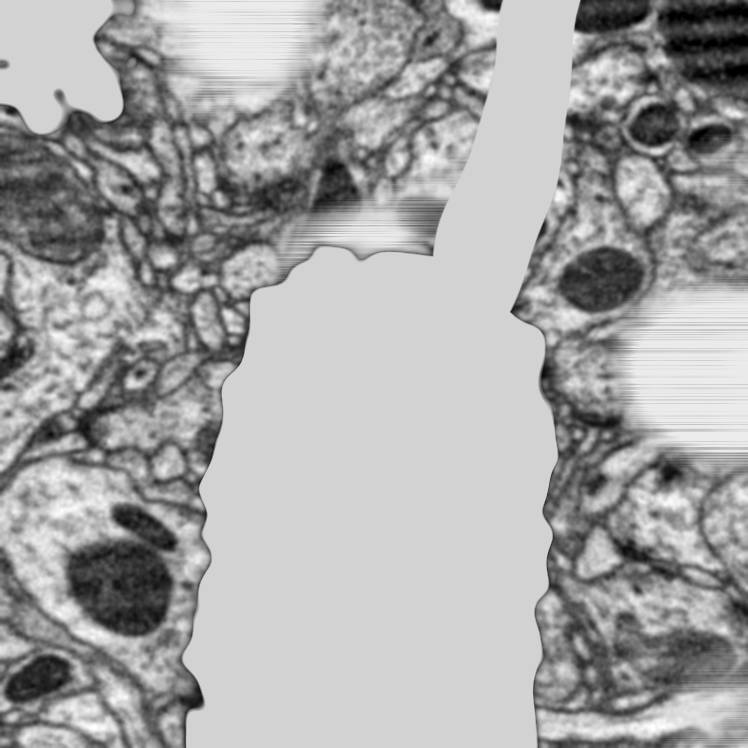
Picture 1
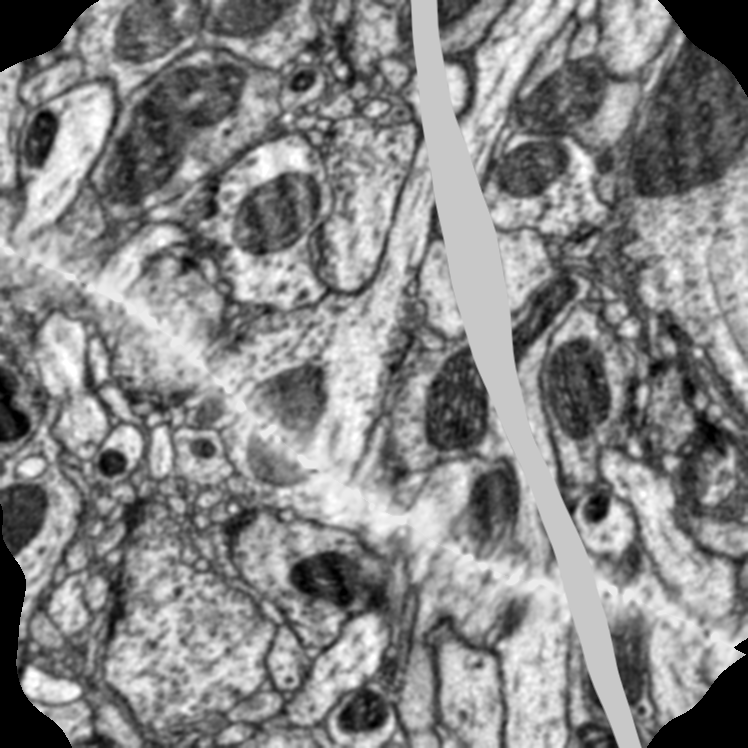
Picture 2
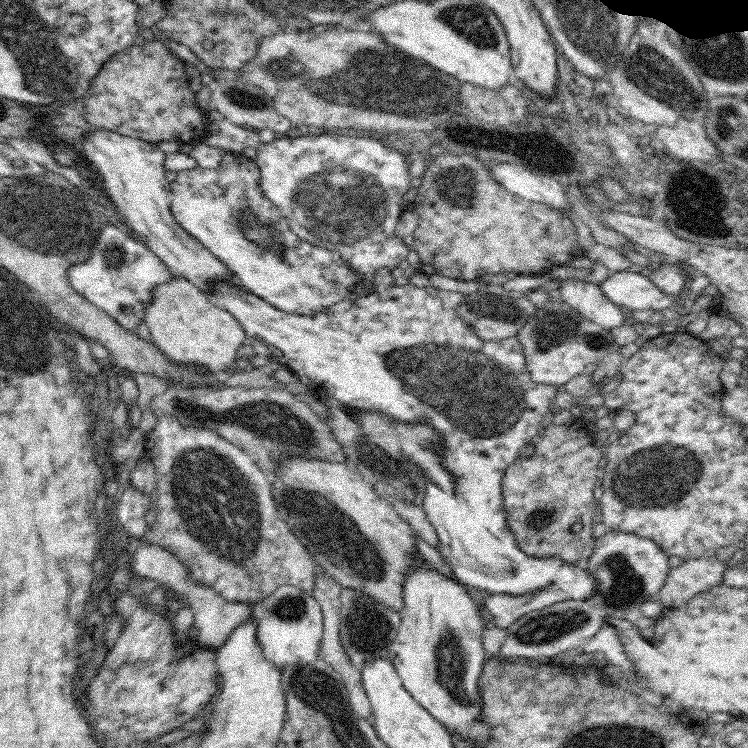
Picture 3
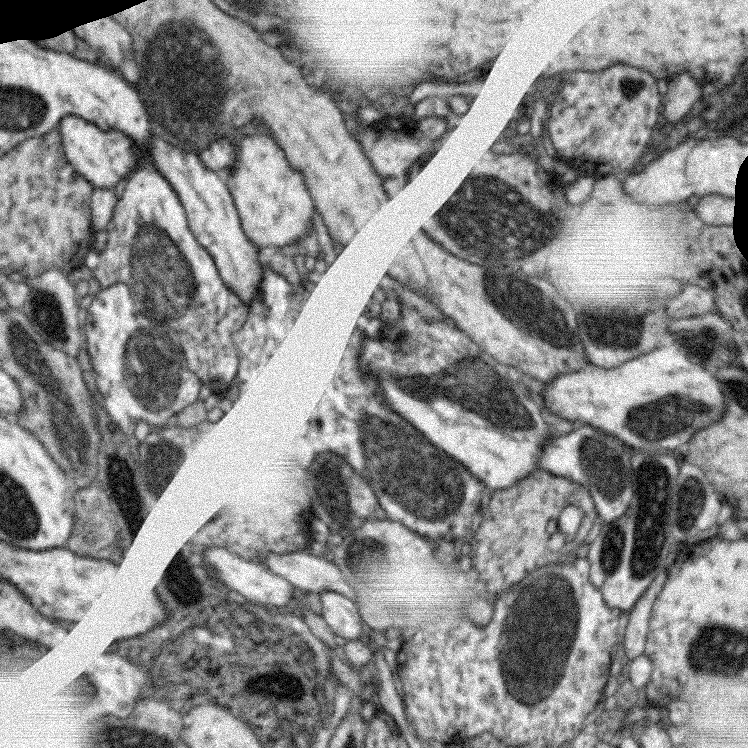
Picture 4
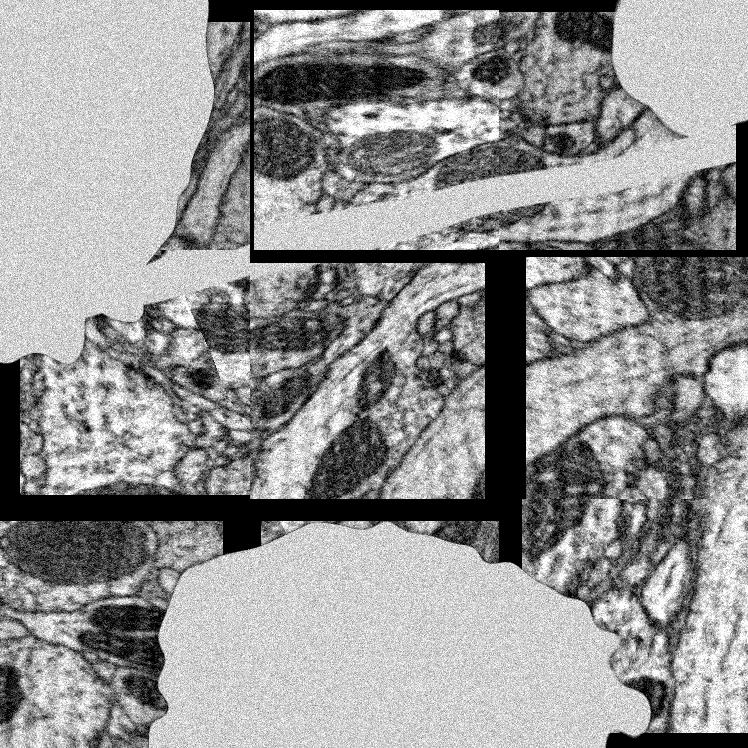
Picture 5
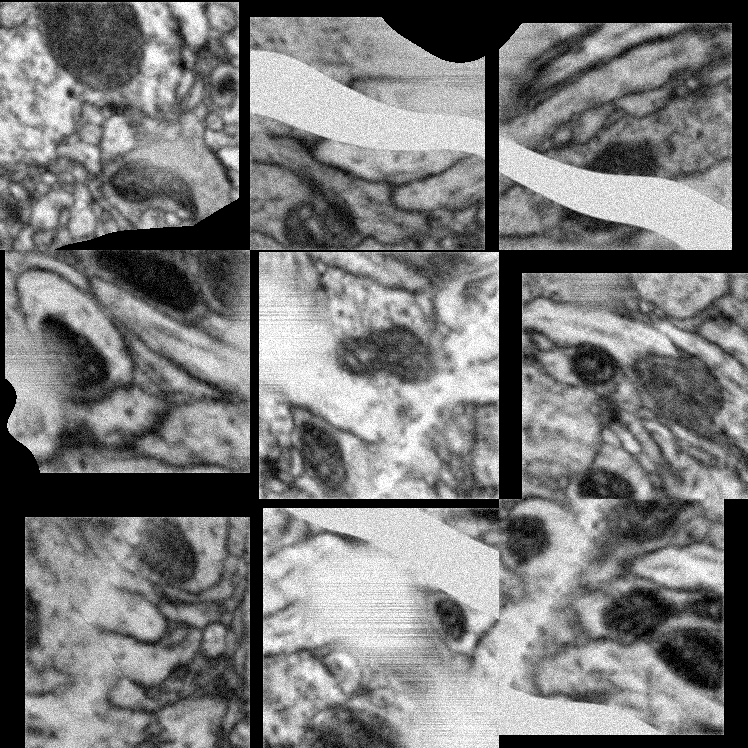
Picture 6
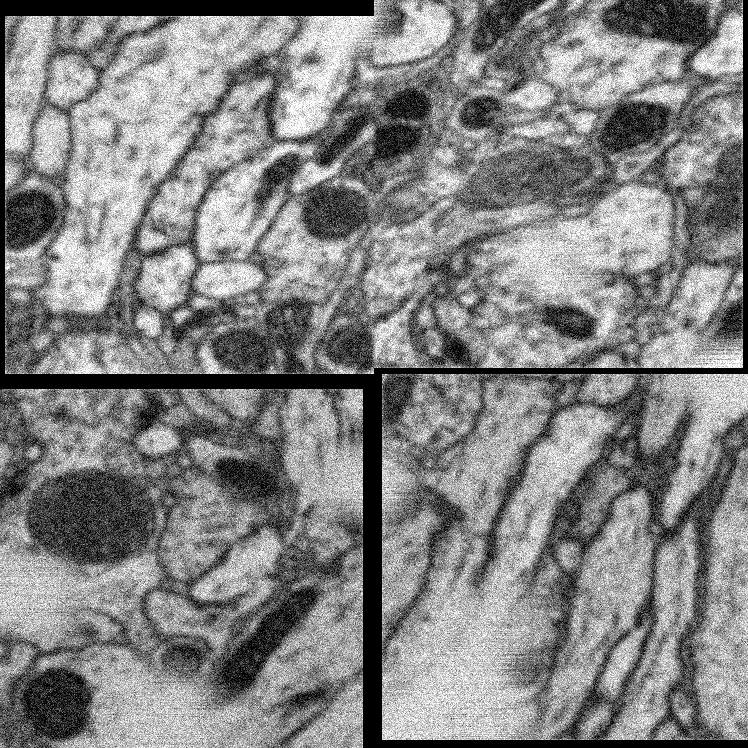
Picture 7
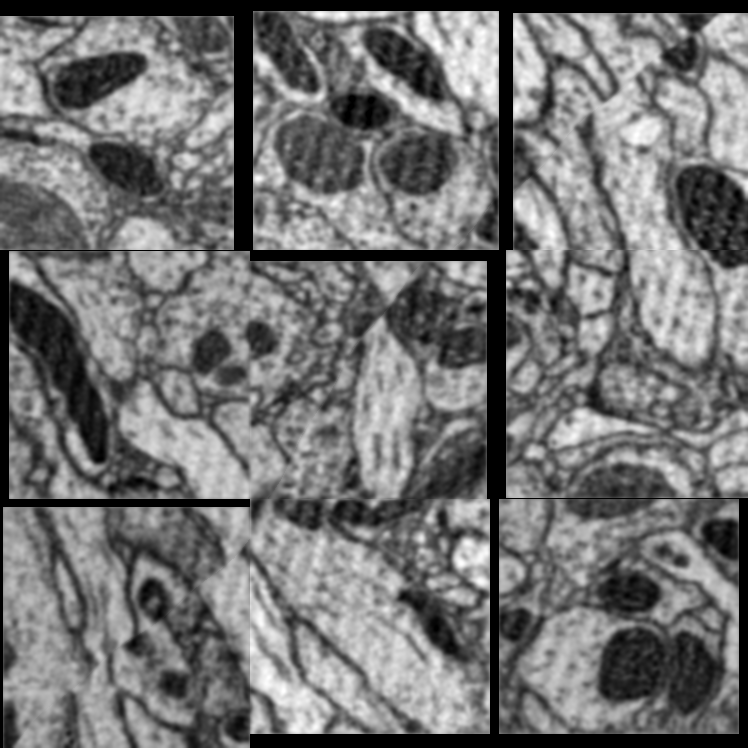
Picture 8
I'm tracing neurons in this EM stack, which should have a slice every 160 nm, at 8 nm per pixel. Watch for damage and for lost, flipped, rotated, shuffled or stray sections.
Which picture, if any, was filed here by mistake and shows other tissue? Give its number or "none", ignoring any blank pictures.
1

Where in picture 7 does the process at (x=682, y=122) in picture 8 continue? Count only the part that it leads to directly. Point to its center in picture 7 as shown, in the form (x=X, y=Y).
(x=72, y=77)

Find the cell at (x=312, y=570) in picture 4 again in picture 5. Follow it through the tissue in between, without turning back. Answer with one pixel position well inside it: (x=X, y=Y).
(x=198, y=222)

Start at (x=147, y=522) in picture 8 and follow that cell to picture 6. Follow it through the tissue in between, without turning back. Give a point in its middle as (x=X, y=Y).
(x=587, y=126)

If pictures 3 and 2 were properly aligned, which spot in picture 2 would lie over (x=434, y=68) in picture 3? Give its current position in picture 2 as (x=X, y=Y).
(x=114, y=143)

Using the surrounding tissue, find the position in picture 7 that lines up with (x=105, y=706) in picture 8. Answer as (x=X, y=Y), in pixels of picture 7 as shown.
(x=654, y=648)

